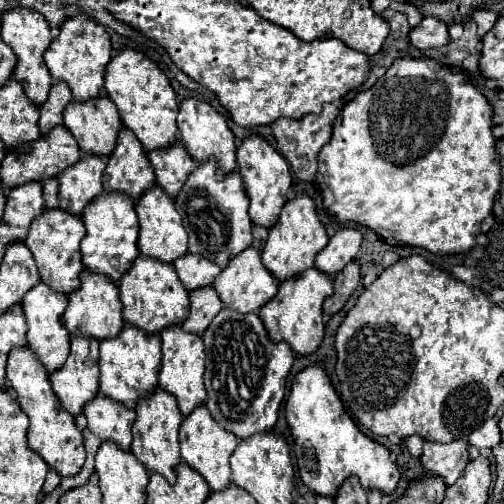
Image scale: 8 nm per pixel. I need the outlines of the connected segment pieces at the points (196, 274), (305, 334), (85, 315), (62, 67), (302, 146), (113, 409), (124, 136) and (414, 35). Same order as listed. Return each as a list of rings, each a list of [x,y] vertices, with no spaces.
[[[186,253],[184,257],[176,259],[174,267],[176,267],[178,279],[182,281],[182,285],[188,293],[212,285],[216,275],[222,271],[216,263],[202,259],[200,255],[192,255],[192,253]]]
[[[308,269],[302,275],[298,275],[296,279],[288,279],[286,283],[282,283],[278,287],[276,297],[258,311],[258,317],[262,319],[262,323],[270,335],[270,341],[288,343],[294,349],[294,353],[298,353],[298,355],[316,353],[316,349],[324,337],[322,303],[330,295],[332,295],[332,277],[328,277],[316,269]]]
[[[82,271],[80,289],[68,295],[68,307],[64,313],[64,325],[70,335],[90,337],[90,339],[114,339],[124,327],[122,321],[122,303],[118,299],[118,287],[106,279],[106,275],[94,275],[90,271]]]
[[[80,13],[68,19],[66,23],[62,23],[60,35],[52,41],[50,49],[44,53],[44,61],[52,79],[64,81],[72,91],[72,99],[78,103],[86,103],[98,97],[102,91],[104,69],[112,57],[110,53],[112,53],[112,45],[110,45],[110,35],[106,33],[106,29],[100,27],[88,15]]]
[[[324,105],[322,113],[318,115],[306,115],[300,121],[294,119],[276,119],[272,123],[272,135],[276,139],[278,153],[288,161],[290,169],[300,181],[314,181],[316,179],[316,167],[318,167],[318,151],[330,141],[332,137],[332,123],[338,115],[338,109],[334,105]]]
[[[98,395],[98,399],[90,401],[84,411],[88,419],[88,429],[100,441],[112,441],[122,451],[130,451],[132,443],[132,423],[136,413],[126,409],[124,405],[114,403],[112,399]]]
[[[122,129],[104,171],[104,191],[128,195],[136,203],[138,195],[154,185],[154,179],[154,169],[140,141],[134,133]]]
[[[424,17],[422,23],[410,31],[410,45],[420,51],[444,47],[448,41],[448,27],[434,17]]]

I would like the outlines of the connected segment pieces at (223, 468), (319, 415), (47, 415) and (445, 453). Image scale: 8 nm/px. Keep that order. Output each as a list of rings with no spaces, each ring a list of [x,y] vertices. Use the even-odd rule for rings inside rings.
[[[200,405],[196,411],[192,411],[192,415],[188,415],[180,427],[182,461],[206,479],[210,491],[224,491],[228,487],[228,483],[230,483],[230,455],[234,453],[236,445],[238,445],[238,439],[234,435],[230,435],[228,431],[224,431],[222,427],[218,427],[218,423],[214,423],[206,405]]]
[[[320,365],[306,367],[302,373],[296,375],[290,387],[290,397],[286,401],[286,421],[294,437],[294,453],[298,459],[300,479],[314,495],[332,499],[338,493],[338,487],[350,475],[356,475],[366,491],[394,493],[400,479],[400,471],[390,461],[390,451],[384,445],[366,437],[356,427],[356,423],[344,411],[340,397],[336,395],[326,371]],[[306,443],[310,443],[314,449],[316,471],[310,471],[308,467],[308,457],[304,455]]]
[[[28,347],[10,351],[8,355],[8,367],[6,367],[6,379],[10,389],[16,391],[18,403],[22,407],[22,411],[28,415],[30,419],[30,429],[28,429],[28,447],[38,453],[46,465],[50,469],[54,469],[60,477],[70,477],[76,475],[82,469],[82,463],[86,459],[86,451],[82,445],[82,433],[76,429],[76,421],[70,413],[66,413],[62,409],[62,405],[58,403],[46,369],[42,367],[42,363],[32,355],[32,351]]]
[[[456,439],[450,443],[424,443],[420,463],[428,477],[440,477],[446,485],[452,485],[468,465],[468,443]]]

